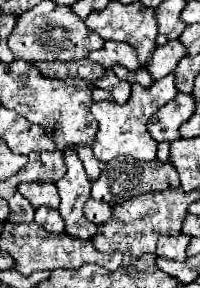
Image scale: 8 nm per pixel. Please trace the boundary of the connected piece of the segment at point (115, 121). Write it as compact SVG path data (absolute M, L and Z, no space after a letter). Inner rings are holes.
M167 75L161 81L155 81L153 87L141 87L135 83L133 93L125 105L117 105L117 103L109 103L109 101L93 103L91 113L99 123L97 141L93 143L95 157L103 163L115 159L117 155L127 155L137 161L153 161L157 155L157 141L153 141L153 137L149 135L147 121L157 109L167 105L175 95L177 95L175 75Z

